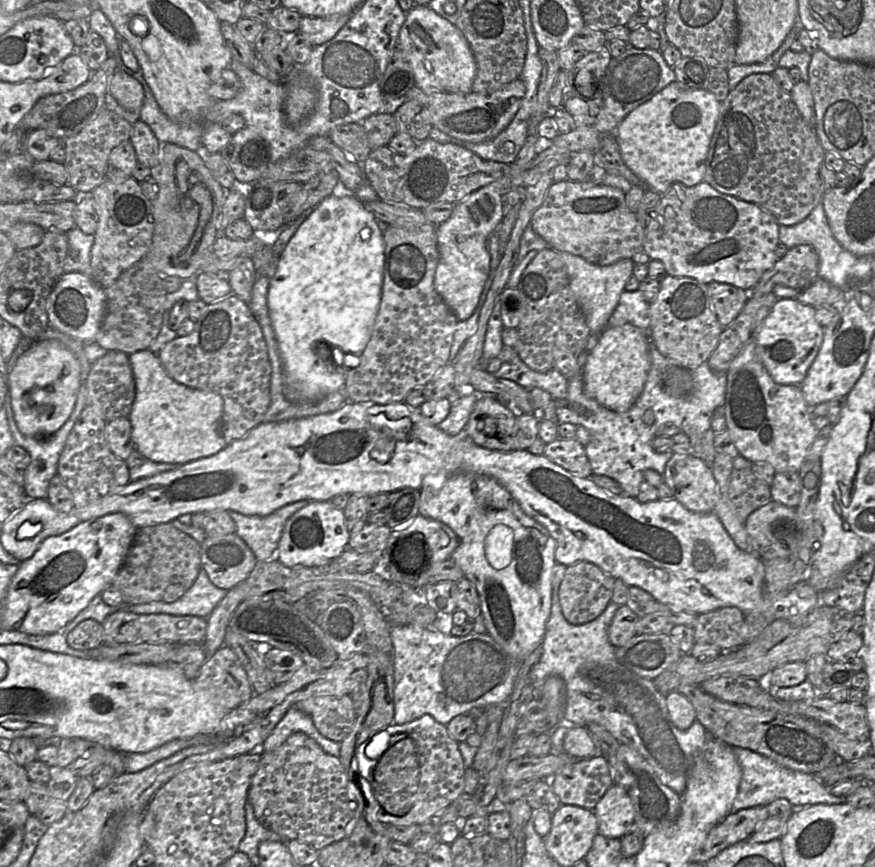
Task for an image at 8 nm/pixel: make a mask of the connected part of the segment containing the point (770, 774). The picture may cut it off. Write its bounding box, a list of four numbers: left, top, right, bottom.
[731,747,846,812]

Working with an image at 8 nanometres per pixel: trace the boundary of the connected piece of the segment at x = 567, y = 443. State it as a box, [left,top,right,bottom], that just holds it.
[544,438,593,478]

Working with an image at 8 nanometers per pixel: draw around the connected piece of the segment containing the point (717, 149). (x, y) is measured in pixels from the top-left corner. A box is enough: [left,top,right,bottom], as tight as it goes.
[704,74,825,226]

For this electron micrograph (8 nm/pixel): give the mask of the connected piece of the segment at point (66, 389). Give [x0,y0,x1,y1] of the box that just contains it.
[7,339,81,437]

